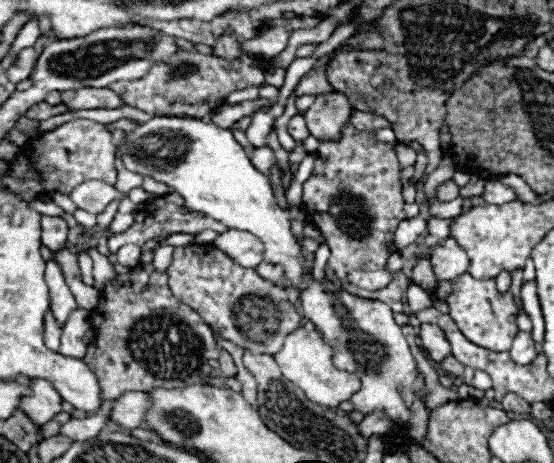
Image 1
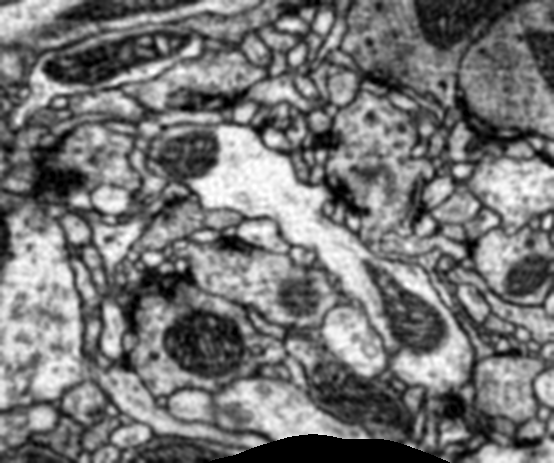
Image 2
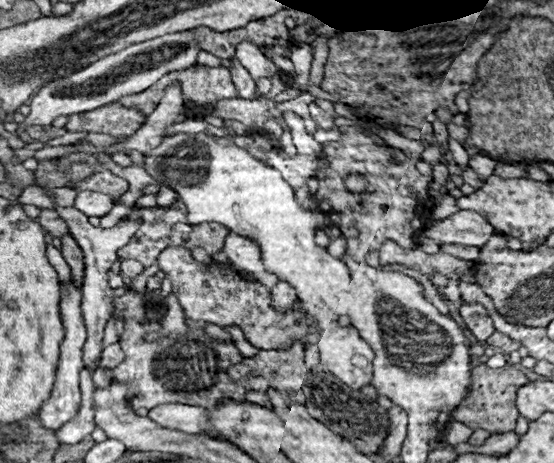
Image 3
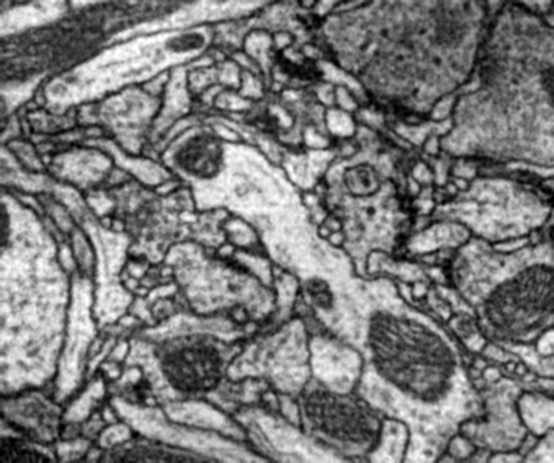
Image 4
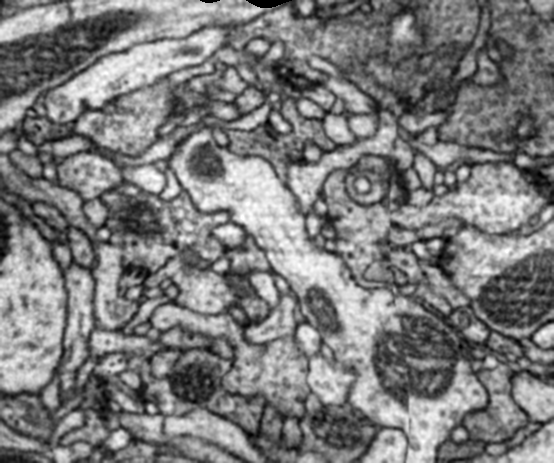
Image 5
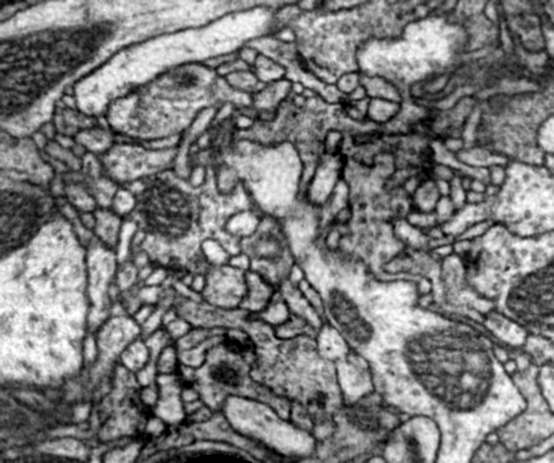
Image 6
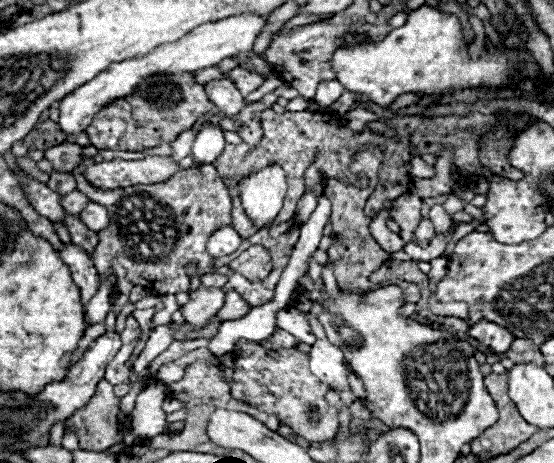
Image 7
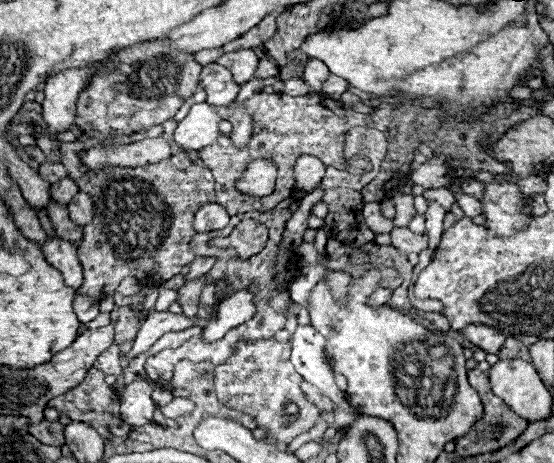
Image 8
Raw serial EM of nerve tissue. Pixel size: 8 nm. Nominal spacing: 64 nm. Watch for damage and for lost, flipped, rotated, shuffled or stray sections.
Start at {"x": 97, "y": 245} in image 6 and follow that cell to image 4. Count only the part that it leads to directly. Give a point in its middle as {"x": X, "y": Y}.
{"x": 82, "y": 331}

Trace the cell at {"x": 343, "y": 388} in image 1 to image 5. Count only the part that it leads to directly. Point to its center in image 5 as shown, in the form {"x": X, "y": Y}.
{"x": 330, "y": 383}

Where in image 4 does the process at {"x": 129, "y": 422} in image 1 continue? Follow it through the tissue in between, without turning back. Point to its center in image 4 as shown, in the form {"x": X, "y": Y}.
{"x": 196, "y": 413}

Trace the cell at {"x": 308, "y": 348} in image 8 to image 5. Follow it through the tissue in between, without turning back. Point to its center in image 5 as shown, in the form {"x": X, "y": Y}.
{"x": 308, "y": 340}

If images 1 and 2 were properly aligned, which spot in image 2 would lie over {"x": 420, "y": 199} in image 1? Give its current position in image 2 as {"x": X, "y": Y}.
{"x": 445, "y": 162}

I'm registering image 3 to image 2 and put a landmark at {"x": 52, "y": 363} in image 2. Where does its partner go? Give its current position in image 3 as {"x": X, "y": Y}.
{"x": 32, "y": 376}

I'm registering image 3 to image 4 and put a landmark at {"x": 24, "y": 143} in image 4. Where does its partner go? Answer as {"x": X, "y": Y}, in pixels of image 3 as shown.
{"x": 10, "y": 150}

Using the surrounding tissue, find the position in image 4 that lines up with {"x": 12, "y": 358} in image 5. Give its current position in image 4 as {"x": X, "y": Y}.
{"x": 12, "y": 348}

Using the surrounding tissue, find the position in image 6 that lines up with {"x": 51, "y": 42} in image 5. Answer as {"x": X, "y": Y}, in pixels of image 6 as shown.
{"x": 69, "y": 35}

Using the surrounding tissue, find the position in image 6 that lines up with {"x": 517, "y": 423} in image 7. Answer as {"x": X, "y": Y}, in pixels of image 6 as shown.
{"x": 545, "y": 414}

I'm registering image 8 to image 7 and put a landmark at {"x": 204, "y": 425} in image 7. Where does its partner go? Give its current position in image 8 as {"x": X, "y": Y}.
{"x": 190, "y": 426}

